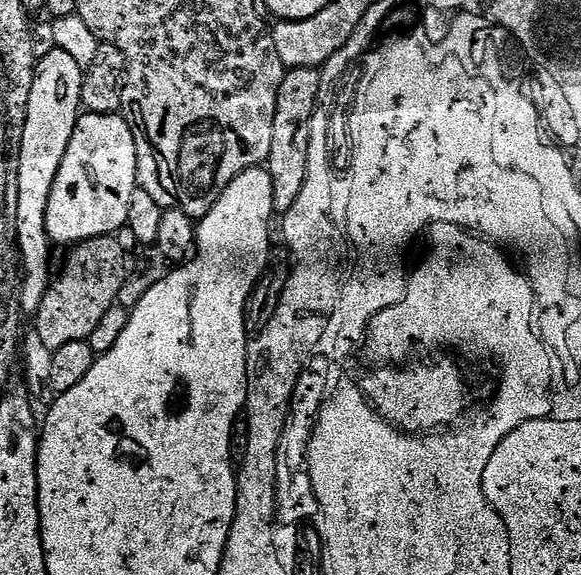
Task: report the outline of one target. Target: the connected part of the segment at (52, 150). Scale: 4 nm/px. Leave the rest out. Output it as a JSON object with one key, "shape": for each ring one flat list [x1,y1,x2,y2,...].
{"shape":[[50,49,36,63,32,93,28,99,28,113,24,125,24,141,20,149,20,181,18,206,45,209,50,201,52,187,60,173,64,155,72,141,82,106,82,76,84,68,69,53]]}

